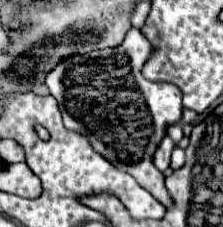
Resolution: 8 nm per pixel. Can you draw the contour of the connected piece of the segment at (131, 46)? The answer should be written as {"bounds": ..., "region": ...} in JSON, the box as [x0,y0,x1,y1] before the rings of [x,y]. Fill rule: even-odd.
{"bounds":[45,28,183,208],"region":[[[131,28],[117,48],[93,50],[57,62],[55,68],[47,72],[45,84],[59,102],[67,130],[83,134],[95,152],[115,168],[131,174],[141,188],[151,192],[165,208],[171,208],[173,198],[165,188],[165,176],[153,168],[153,152],[157,144],[161,144],[167,128],[181,120],[183,106],[177,86],[143,78],[141,66],[149,54],[149,40],[141,30]]]}

